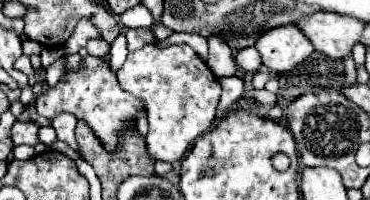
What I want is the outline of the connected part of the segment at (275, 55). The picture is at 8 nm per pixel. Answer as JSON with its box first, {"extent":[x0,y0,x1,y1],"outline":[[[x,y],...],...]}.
{"extent":[255,26,315,72],"outline":[[[297,26],[273,28],[265,32],[255,46],[263,58],[263,66],[271,72],[289,72],[315,52],[311,40]]]}

